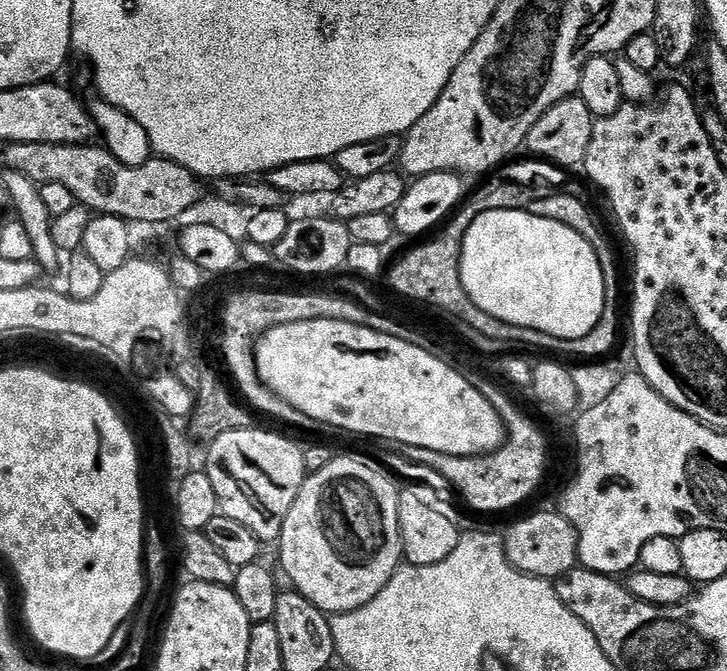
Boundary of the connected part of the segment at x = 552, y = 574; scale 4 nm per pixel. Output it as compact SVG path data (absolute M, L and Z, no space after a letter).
M559 511L536 512L533 516L524 516L517 524L509 526L508 533L503 533L502 539L512 567L528 576L538 576L552 582L577 567L578 534Z

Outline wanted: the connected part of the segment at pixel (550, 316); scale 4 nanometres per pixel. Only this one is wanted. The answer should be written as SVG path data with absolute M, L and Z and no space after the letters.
M523 208L518 210L489 210L483 212L466 230L463 240L460 242L460 285L466 290L466 294L478 306L478 310L486 310L494 318L498 318L507 324L529 328L535 332L541 332L547 336L553 336L559 340L581 340L586 334L595 332L604 316L604 268L600 265L601 253L594 250L594 246L581 234L570 230L570 226L562 226L562 222L552 222L545 216L535 216Z

